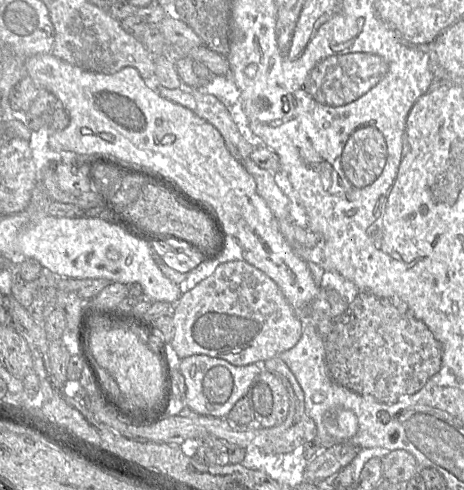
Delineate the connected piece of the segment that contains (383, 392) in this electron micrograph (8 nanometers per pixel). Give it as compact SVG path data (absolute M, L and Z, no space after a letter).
M360 291L355 299L348 305L346 311L334 319L331 331L324 340L324 345L326 366L334 382L356 393L370 395L383 403L394 403L401 397L415 394L421 390L442 367L442 346L424 322L413 317L409 311L400 310L388 298L378 297L370 292Z

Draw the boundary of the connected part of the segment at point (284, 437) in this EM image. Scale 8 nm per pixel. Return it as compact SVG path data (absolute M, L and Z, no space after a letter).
M279 356L266 360L264 370L274 374L285 385L290 399L290 406L285 421L272 428L257 427L256 435L246 449L259 449L267 454L284 454L301 449L306 443L313 441L317 435L316 424L305 411L304 393L295 376Z

